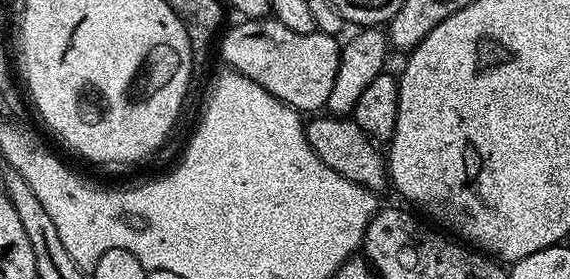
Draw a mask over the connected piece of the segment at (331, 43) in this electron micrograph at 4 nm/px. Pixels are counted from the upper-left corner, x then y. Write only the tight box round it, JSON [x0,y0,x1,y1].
[220,16,342,112]

